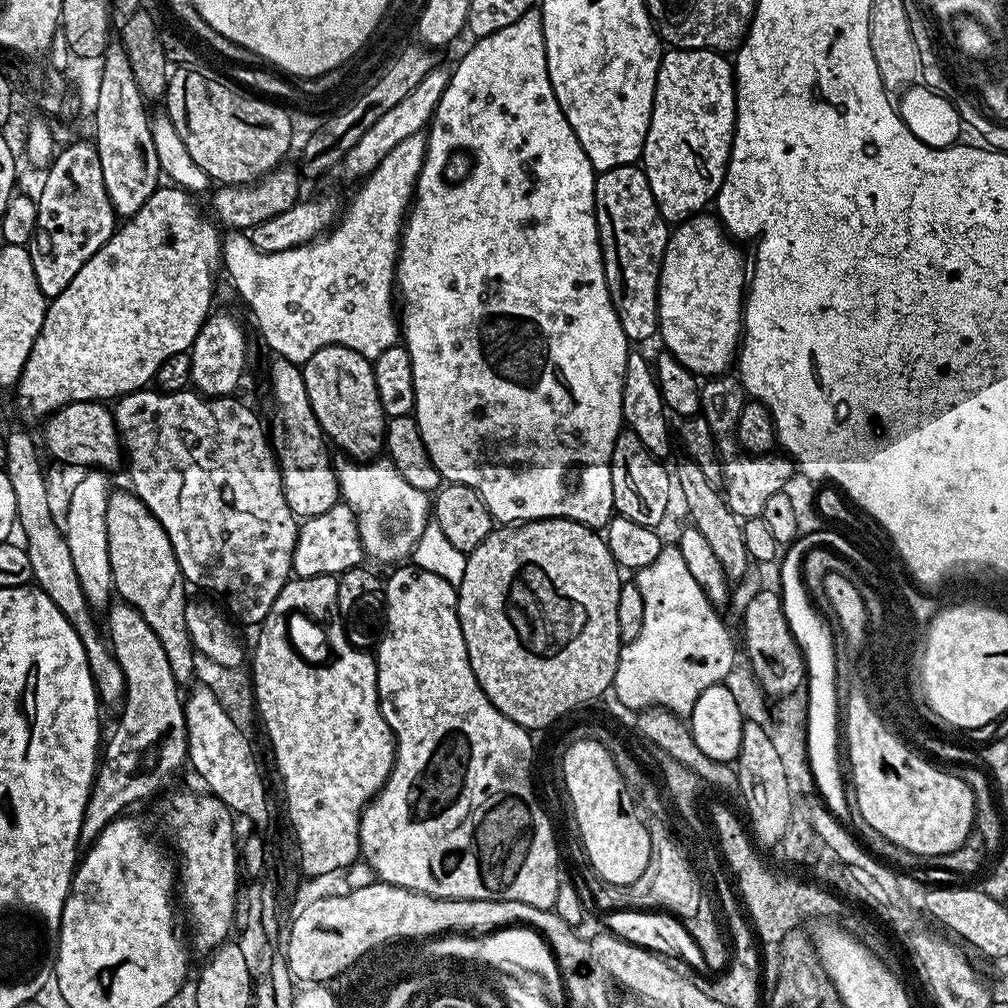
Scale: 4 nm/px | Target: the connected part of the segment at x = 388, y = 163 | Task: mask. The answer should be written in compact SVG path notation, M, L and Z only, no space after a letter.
M417 135L406 138L399 142L392 150L378 163L375 170L368 176L363 177L360 189L352 196L352 201L343 209L342 215L332 224L330 230L311 240L306 244L300 244L296 248L282 250L281 252L264 253L259 252L249 240L249 233L244 230L228 230L223 233L220 241L220 254L222 257L222 268L232 279L232 284L236 287L236 292L242 299L248 303L248 308L252 311L252 316L256 319L256 324L260 327L260 336L268 343L268 348L281 360L288 360L292 364L303 366L307 360L314 358L318 350L326 346L346 346L358 354L365 356L369 362L376 361L384 350L394 347L398 344L398 337L401 335L402 328L398 323L398 312L392 309L392 296L394 300L394 289L396 287L396 258L400 255L400 238L404 231L404 221L408 215L408 210L414 195L416 179L422 170L424 161L424 152L428 148L428 141L423 135Z

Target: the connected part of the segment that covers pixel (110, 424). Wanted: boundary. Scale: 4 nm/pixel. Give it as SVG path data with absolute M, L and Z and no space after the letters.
M83 400L82 402L78 402L77 404L67 404L64 408L60 408L56 412L53 412L51 416L47 417L46 423L48 424L44 428L44 444L43 447L46 449L48 447L48 452L50 455L53 456L56 460L61 460L64 464L77 464L78 467L80 467L80 470L88 469L88 470L109 470L108 468L116 468L119 466L121 467L122 464L122 433L119 432L116 428L116 418L115 415L111 411L108 412L103 403L100 402L93 402L91 400Z

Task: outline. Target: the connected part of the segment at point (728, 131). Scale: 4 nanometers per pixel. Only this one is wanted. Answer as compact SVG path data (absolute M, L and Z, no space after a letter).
M669 47L660 57L650 130L646 134L642 167L650 182L654 202L669 222L686 220L705 211L715 201L732 153L732 130L736 126L736 77L727 55L711 48Z

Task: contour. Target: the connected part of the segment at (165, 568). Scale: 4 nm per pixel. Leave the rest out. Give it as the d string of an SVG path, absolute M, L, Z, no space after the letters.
M112 490L106 506L106 538L115 595L138 610L138 614L146 618L146 626L158 634L158 642L162 642L162 650L166 650L166 662L170 662L170 674L174 674L177 685L191 685L195 677L196 650L186 626L186 584L166 530L131 491Z

